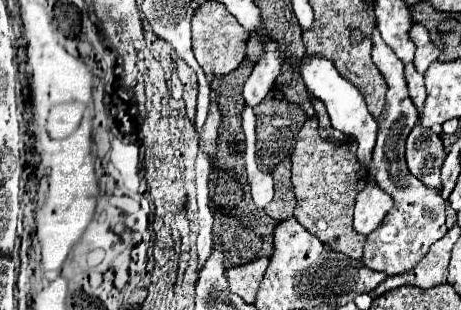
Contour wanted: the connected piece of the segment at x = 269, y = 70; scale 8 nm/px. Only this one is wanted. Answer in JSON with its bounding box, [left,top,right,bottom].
[242,43,284,107]

